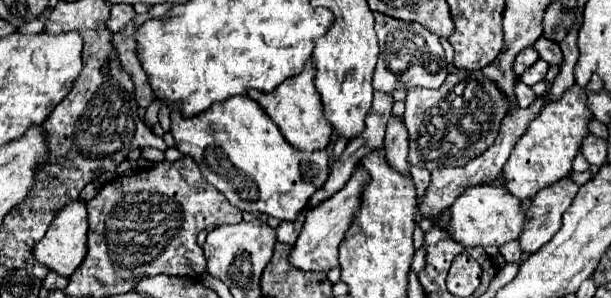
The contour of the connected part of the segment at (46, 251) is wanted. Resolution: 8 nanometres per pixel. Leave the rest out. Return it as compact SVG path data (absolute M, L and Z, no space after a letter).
M80 200L70 202L56 214L56 220L52 220L44 238L34 246L34 258L52 272L58 272L60 276L70 276L86 256L86 232L88 232L86 204Z

